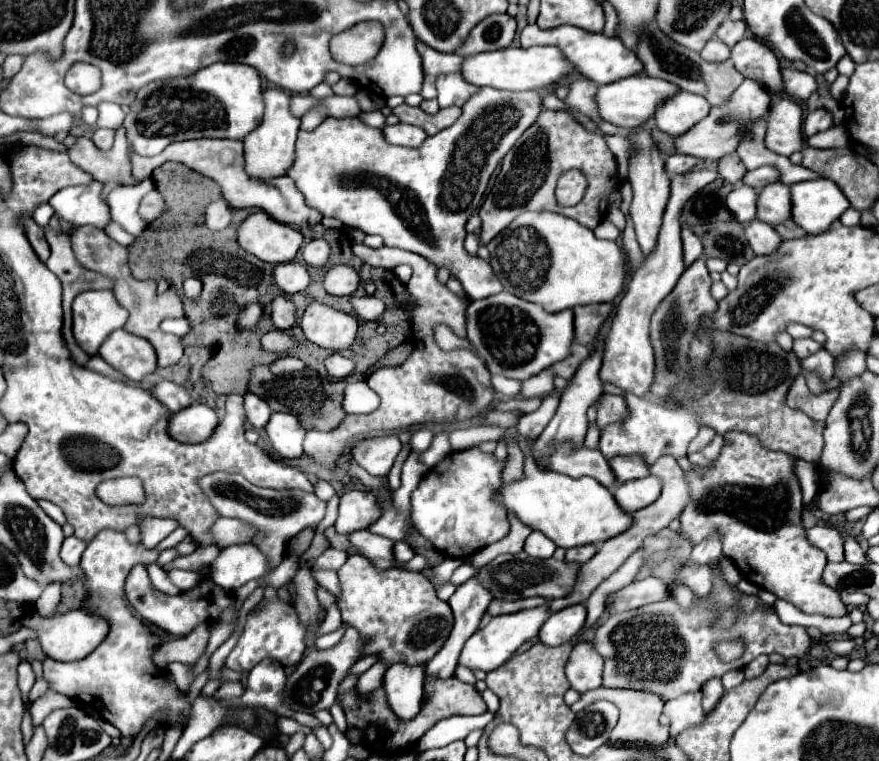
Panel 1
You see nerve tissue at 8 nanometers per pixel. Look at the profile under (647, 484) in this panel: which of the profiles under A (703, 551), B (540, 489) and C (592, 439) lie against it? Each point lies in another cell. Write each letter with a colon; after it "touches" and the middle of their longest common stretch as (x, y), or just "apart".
A: apart
B: touches (619, 504)
C: apart

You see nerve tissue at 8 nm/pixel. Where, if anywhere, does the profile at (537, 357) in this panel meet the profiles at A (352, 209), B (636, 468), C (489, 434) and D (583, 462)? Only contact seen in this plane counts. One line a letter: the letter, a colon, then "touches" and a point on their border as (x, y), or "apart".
A: touches (487, 297)
B: apart
C: apart
D: apart

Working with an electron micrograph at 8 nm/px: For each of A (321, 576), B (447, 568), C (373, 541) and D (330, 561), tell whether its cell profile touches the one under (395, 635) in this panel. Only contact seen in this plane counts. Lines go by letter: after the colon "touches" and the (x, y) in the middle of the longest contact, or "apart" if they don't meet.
A: touches (339, 584)
B: touches (432, 584)
C: touches (373, 564)
D: touches (343, 562)

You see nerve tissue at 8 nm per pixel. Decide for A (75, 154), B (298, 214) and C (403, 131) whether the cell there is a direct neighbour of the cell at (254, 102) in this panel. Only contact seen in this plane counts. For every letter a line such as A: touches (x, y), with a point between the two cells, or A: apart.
A: touches (127, 137)
B: touches (158, 153)
C: apart

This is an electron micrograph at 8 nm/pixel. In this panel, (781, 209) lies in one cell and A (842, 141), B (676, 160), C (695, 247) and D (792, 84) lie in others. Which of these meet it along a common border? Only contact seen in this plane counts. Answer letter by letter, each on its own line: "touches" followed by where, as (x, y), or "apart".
A: apart
B: apart
C: apart
D: apart

